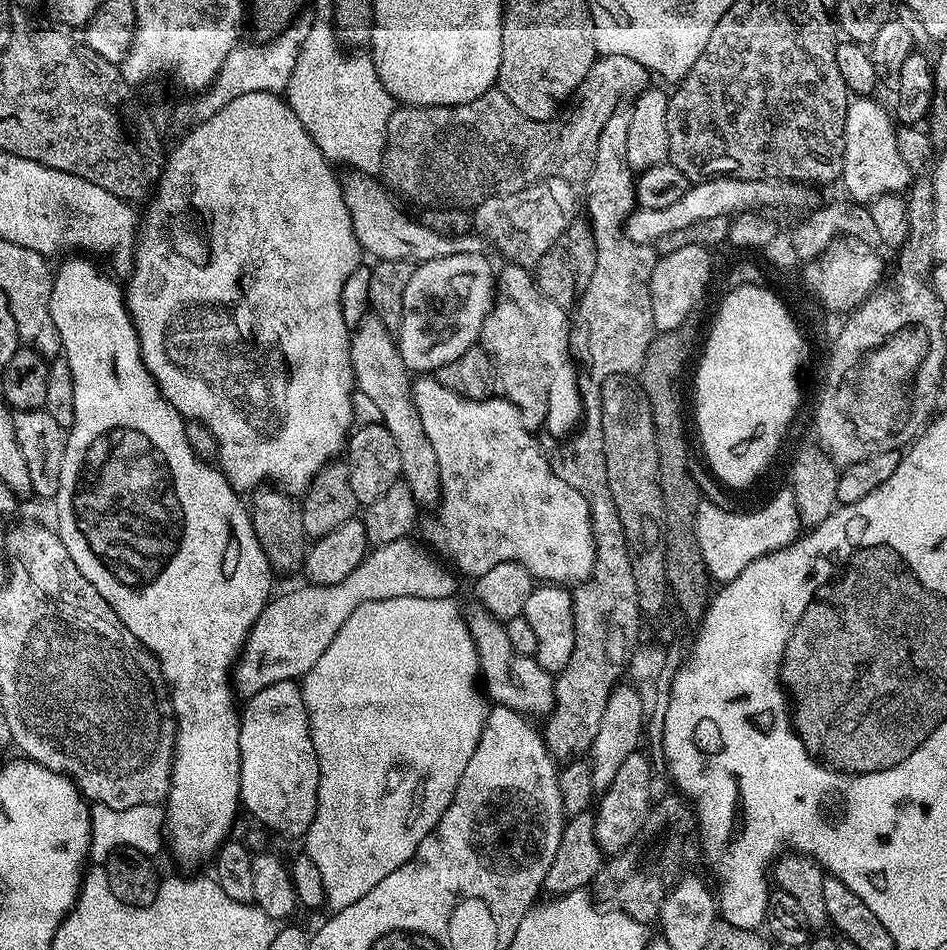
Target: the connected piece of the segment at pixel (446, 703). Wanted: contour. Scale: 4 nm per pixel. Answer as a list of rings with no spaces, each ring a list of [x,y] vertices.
[[[386,598],[378,602],[366,602],[346,618],[342,630],[334,634],[334,642],[326,646],[326,654],[310,666],[310,670],[302,677],[304,705],[308,711],[308,729],[314,742],[314,750],[318,758],[318,810],[314,814],[314,822],[308,828],[306,837],[306,853],[318,866],[322,874],[322,886],[325,890],[324,903],[332,912],[340,912],[346,906],[354,906],[358,898],[370,894],[386,874],[394,874],[398,866],[402,866],[418,850],[422,838],[429,836],[438,826],[446,806],[454,798],[454,790],[458,790],[458,782],[462,778],[462,770],[470,762],[470,754],[474,754],[474,746],[478,746],[478,738],[484,732],[484,723],[490,708],[486,703],[485,693],[481,688],[480,663],[468,624],[464,621],[462,608],[456,605],[455,599],[446,598]]]

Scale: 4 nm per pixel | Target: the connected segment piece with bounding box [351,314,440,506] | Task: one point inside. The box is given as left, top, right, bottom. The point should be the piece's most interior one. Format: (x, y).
(379, 372)

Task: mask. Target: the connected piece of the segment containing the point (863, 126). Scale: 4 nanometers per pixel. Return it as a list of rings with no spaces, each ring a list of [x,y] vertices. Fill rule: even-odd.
[[[852,98],[846,110],[844,127],[844,170],[842,181],[851,199],[867,202],[882,194],[903,193],[911,185],[914,174],[902,162],[896,141],[897,125],[893,117],[876,101],[876,98]]]

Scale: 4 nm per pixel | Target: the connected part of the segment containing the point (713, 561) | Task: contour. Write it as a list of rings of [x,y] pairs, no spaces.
[[[794,494],[784,500],[769,499],[761,512],[727,512],[716,504],[701,502],[696,515],[696,537],[702,550],[704,564],[713,581],[727,582],[738,578],[750,562],[762,558],[768,552],[792,543],[801,531],[800,515],[796,512]]]

